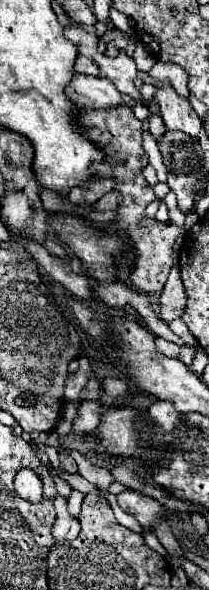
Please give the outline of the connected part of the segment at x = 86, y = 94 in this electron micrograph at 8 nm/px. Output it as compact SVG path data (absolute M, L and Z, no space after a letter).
M75 72L65 94L81 108L109 108L121 104L121 92L117 92L105 76L85 76Z

